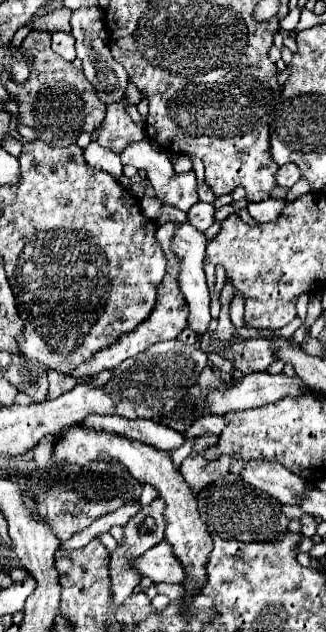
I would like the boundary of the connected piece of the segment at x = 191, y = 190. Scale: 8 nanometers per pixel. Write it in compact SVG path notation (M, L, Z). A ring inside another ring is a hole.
M140 140L136 144L130 144L120 154L122 164L132 164L134 168L144 168L148 180L152 182L152 188L156 196L170 206L176 206L182 212L188 212L196 202L196 174L176 174L172 170L172 162L168 160L168 154L156 148L150 140Z

